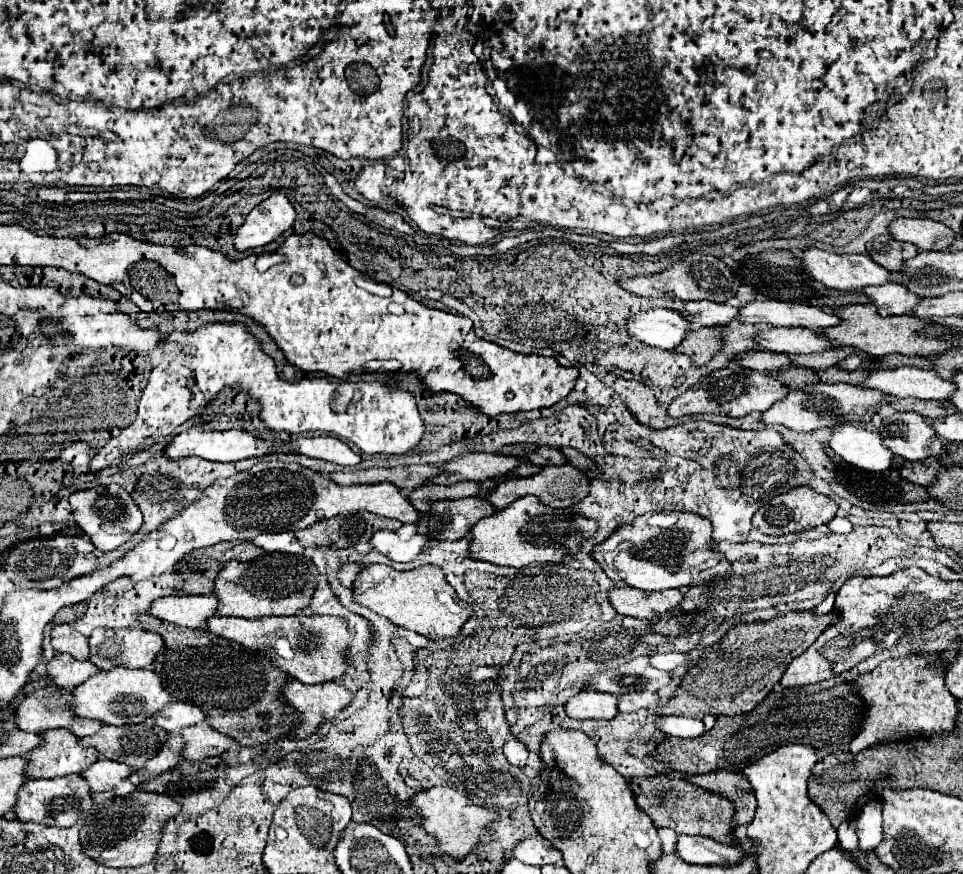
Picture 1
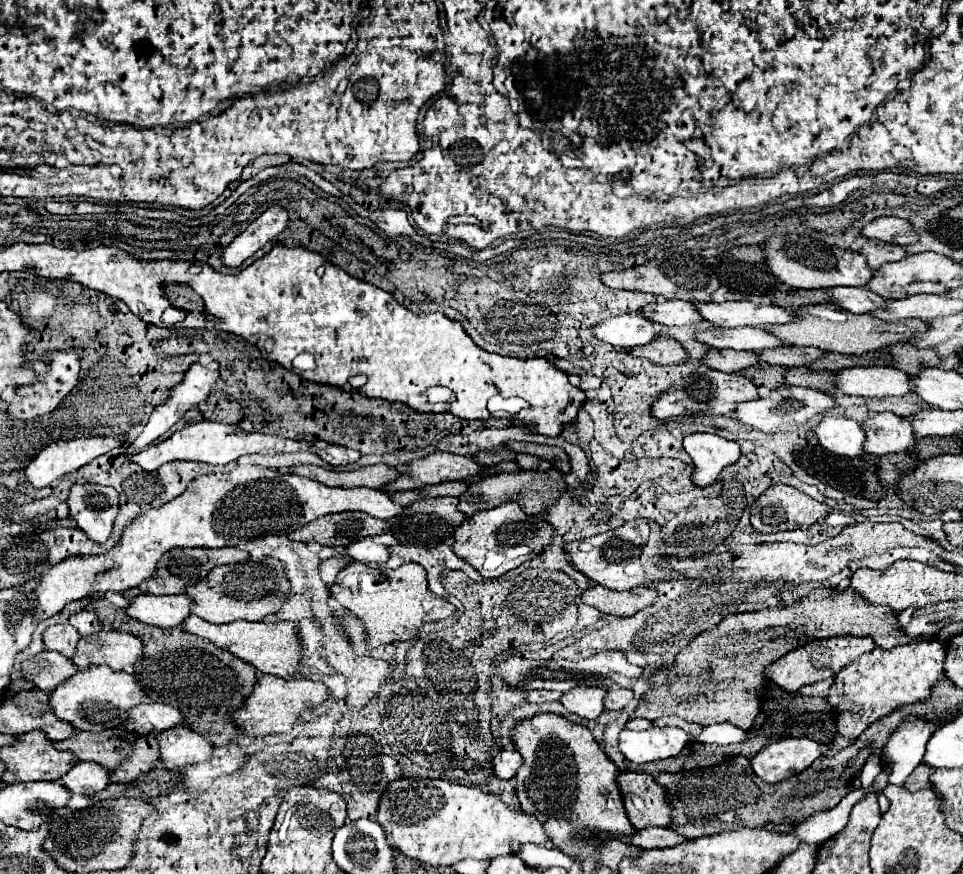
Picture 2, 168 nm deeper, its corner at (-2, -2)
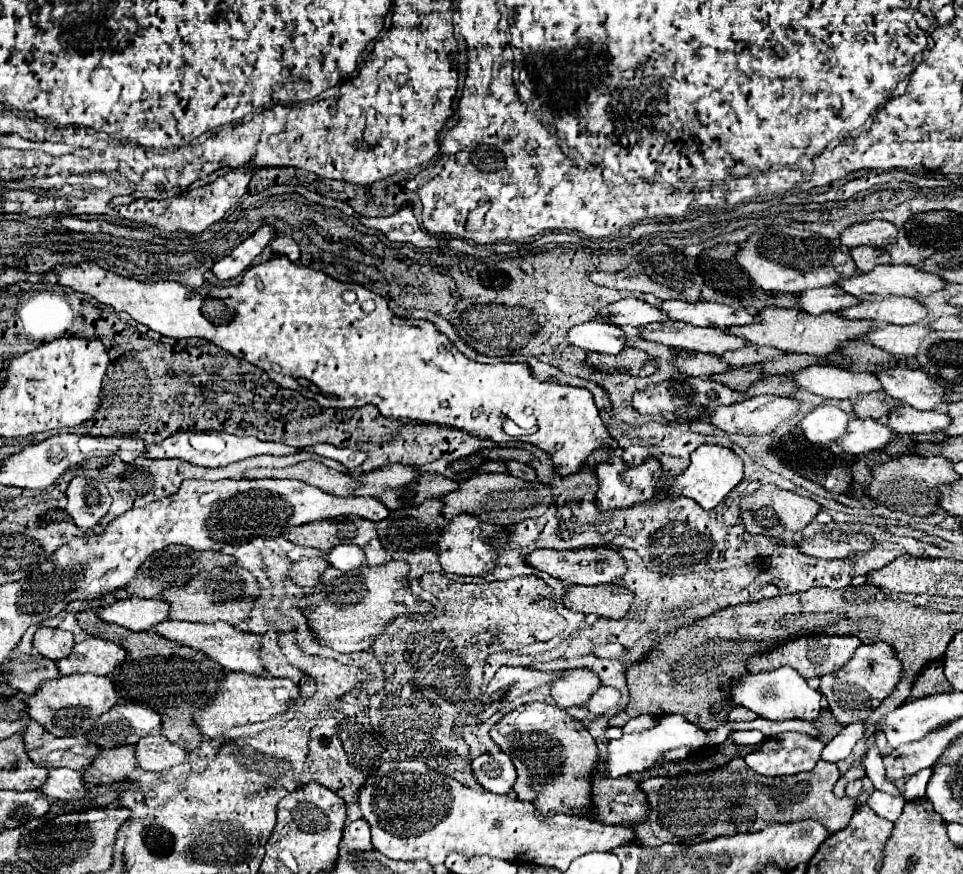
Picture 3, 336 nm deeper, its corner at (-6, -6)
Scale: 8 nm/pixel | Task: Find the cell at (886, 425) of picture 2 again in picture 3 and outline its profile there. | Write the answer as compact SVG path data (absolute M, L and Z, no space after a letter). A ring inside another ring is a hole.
M851 419L847 423L847 431L843 435L843 439L839 439L839 447L845 453L869 453L869 451L877 451L883 449L893 437L893 431L877 421L877 419Z

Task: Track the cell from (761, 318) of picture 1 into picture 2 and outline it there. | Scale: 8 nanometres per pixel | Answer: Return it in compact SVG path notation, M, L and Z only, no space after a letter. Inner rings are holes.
M727 301L727 303L695 303L703 319L721 327L771 327L791 323L797 319L795 313L777 305L763 305L753 301Z

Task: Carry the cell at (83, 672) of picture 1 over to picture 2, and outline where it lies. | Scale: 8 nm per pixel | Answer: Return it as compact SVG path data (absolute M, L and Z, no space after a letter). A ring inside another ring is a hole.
M43 651L23 661L21 665L25 671L25 679L33 681L39 689L47 693L51 693L59 683L65 683L67 679L71 679L71 675L79 671L71 659L51 651Z

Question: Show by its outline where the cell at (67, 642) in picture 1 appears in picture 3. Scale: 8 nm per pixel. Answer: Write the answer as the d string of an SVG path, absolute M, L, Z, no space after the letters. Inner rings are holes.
M39 627L33 635L33 647L51 661L59 661L67 657L73 649L73 633L63 629L49 629Z

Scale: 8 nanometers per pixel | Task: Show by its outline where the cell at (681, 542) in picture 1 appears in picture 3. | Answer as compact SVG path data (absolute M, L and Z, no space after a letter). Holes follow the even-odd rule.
M595 547L595 549L573 549L573 551L557 551L557 549L535 549L529 555L525 555L525 563L531 567L549 573L555 579L567 581L567 583L579 583L579 585L603 585L611 583L613 579L621 577L627 567L623 559L605 547Z

